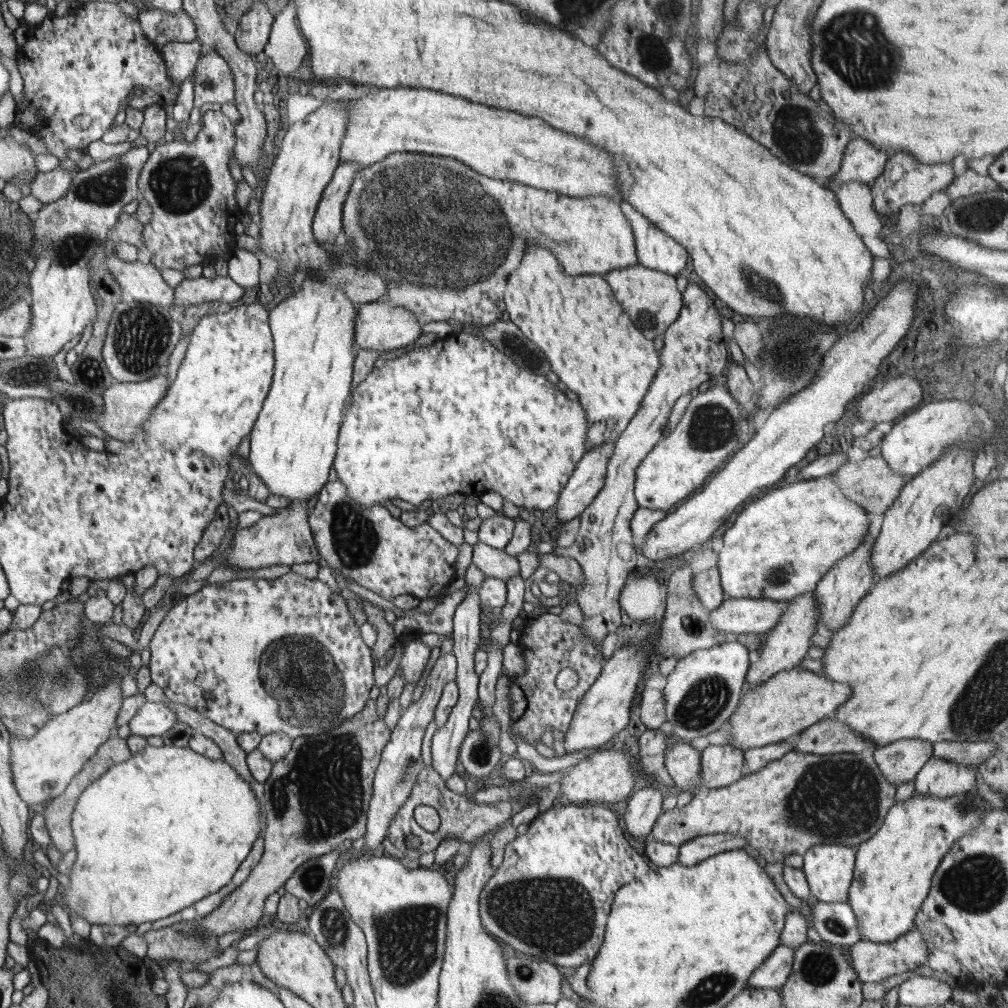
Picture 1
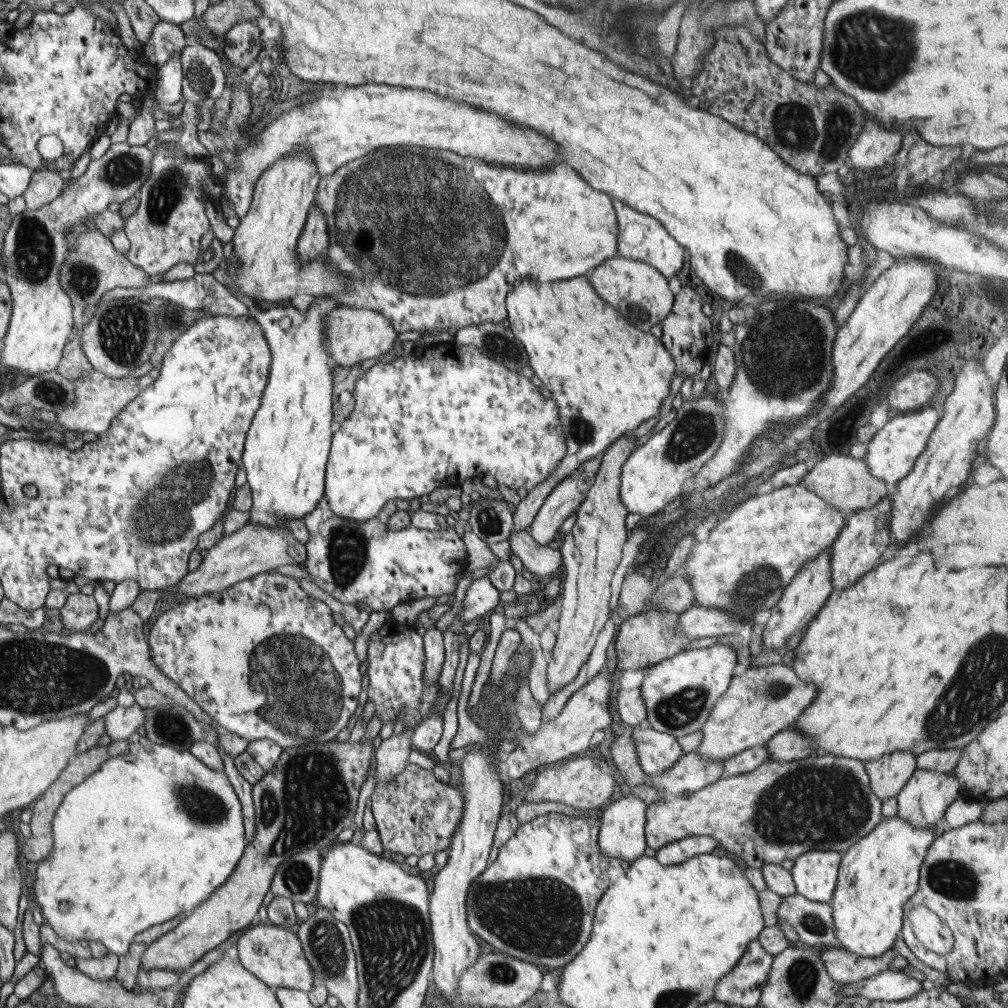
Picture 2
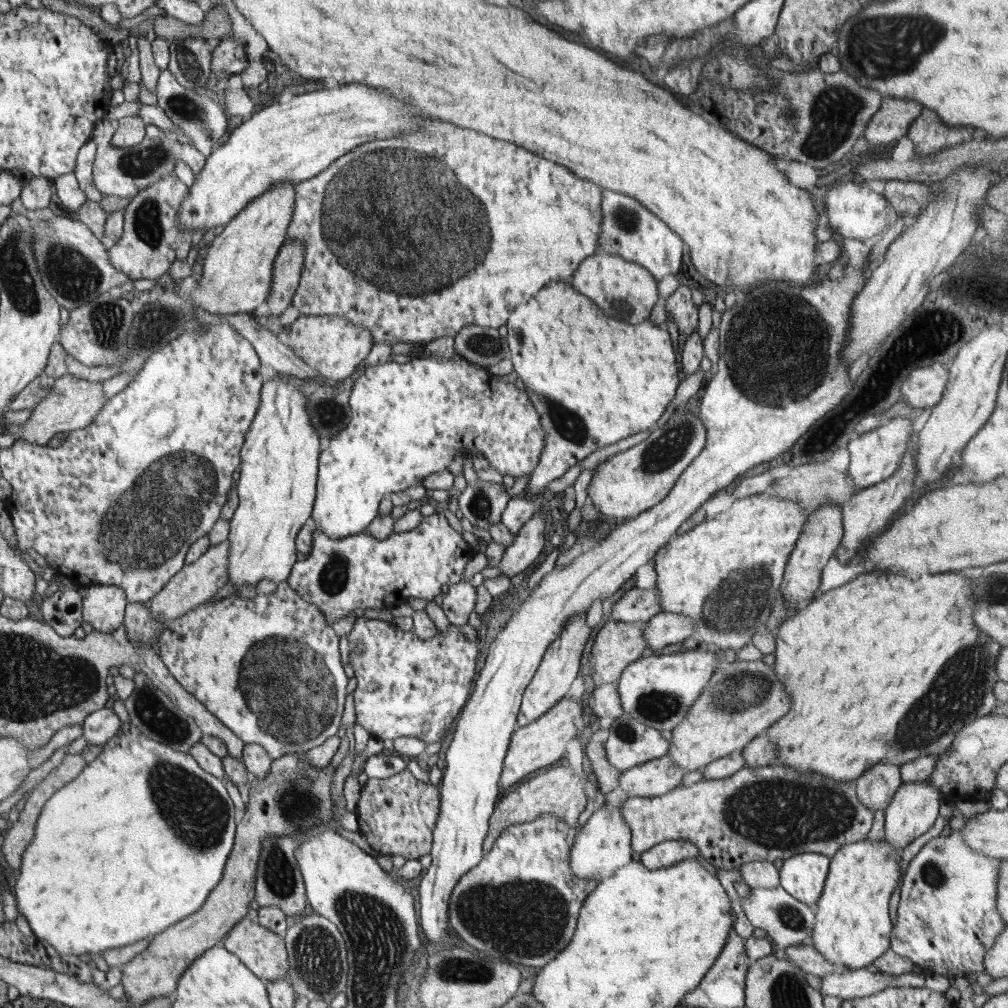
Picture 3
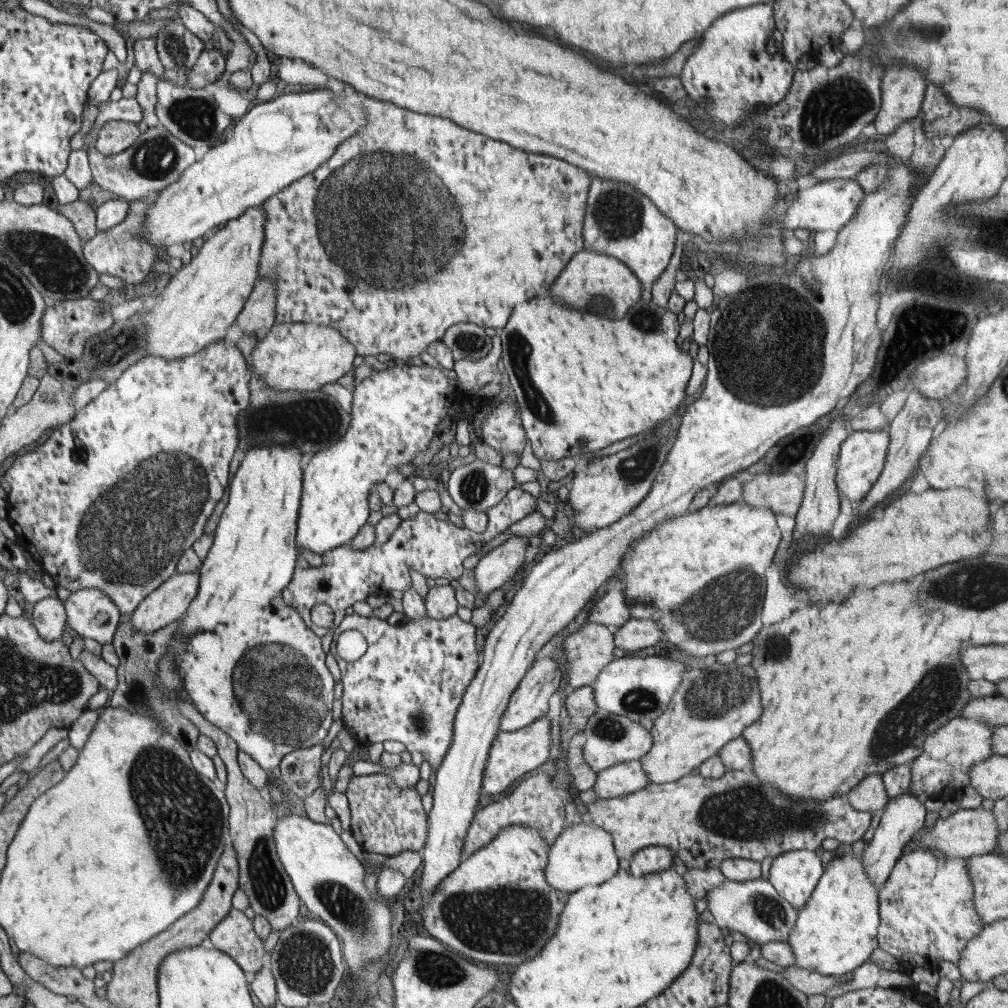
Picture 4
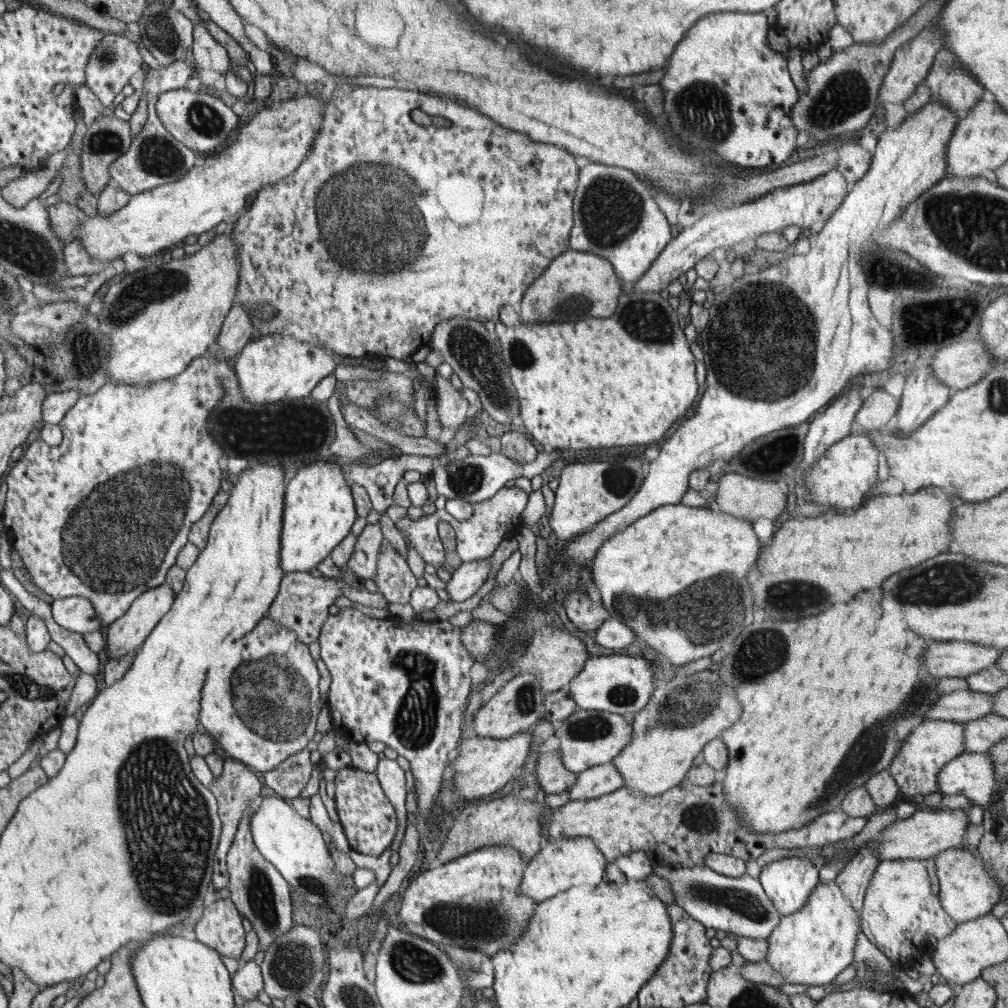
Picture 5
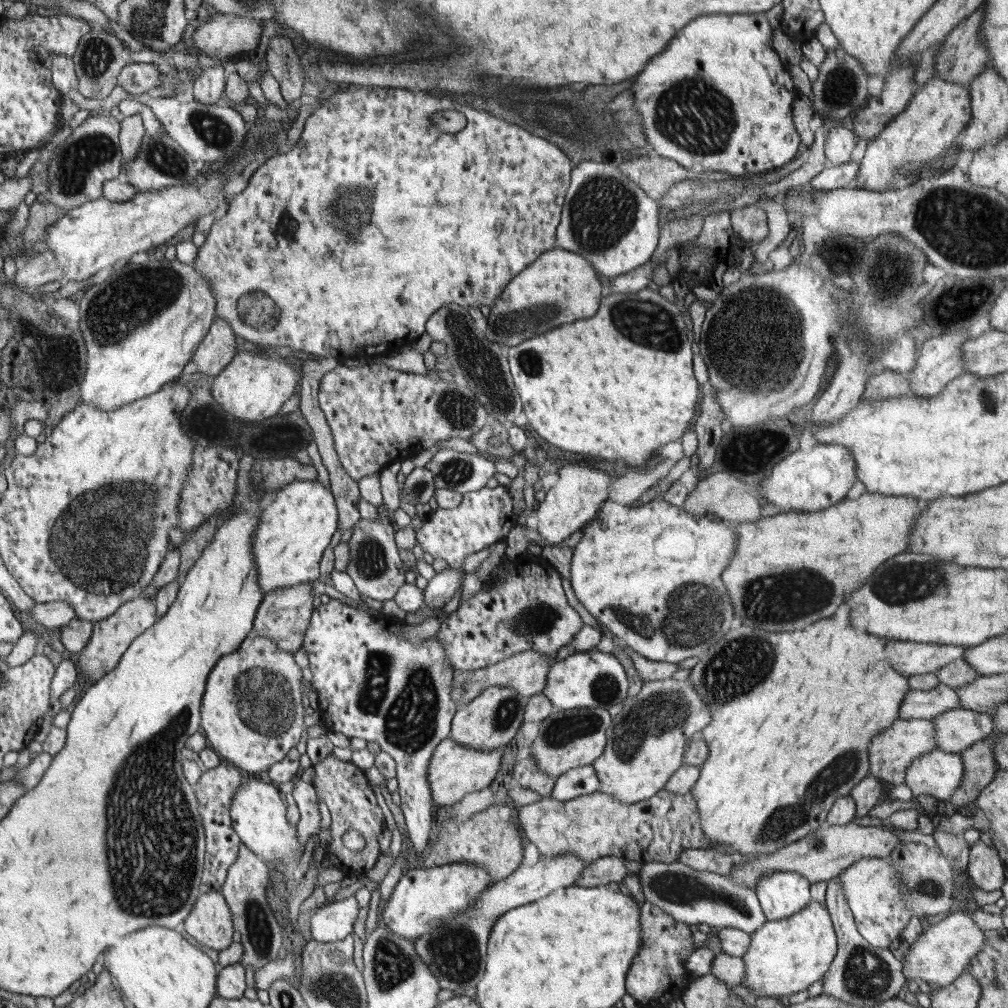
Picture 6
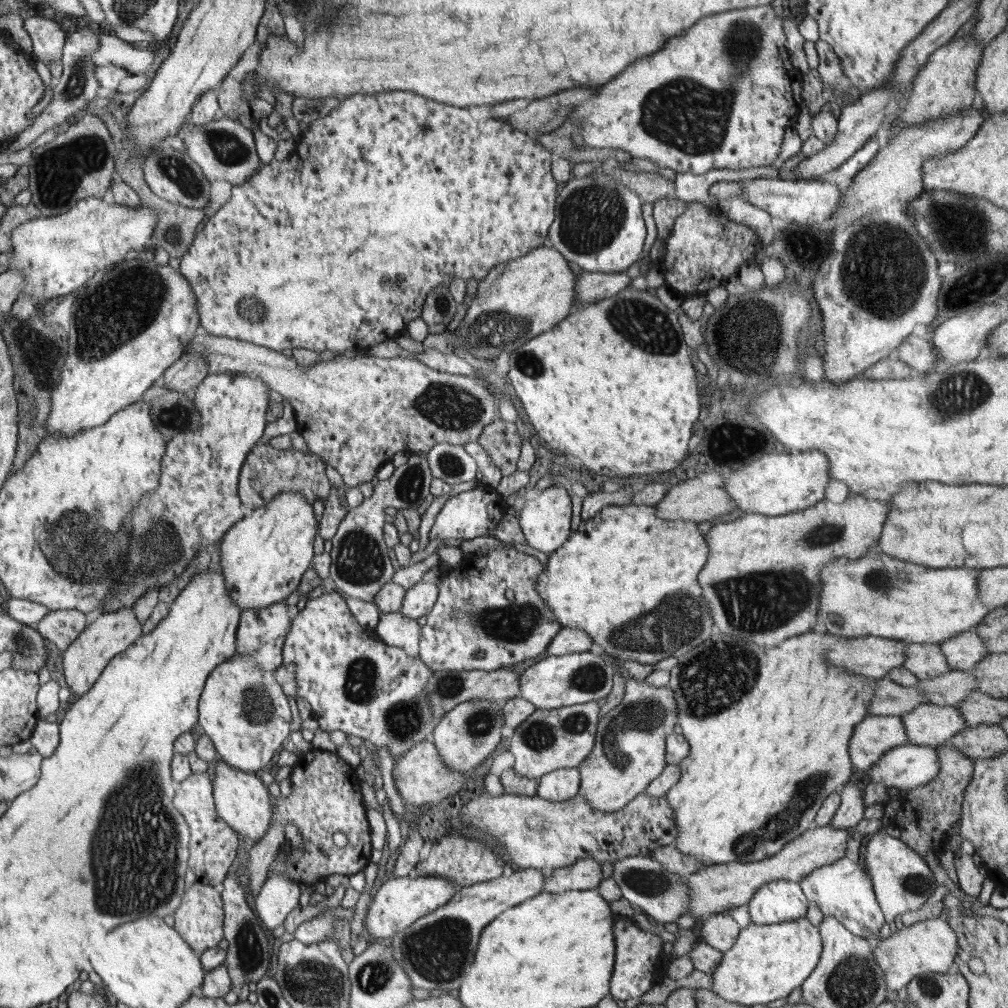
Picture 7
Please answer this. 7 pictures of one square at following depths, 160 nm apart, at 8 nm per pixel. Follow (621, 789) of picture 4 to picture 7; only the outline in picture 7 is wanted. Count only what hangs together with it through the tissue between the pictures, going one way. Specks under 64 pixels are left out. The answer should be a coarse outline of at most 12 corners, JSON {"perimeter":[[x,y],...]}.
{"perimeter":[[576,767],[553,770],[538,781],[536,795],[562,802],[579,794]]}

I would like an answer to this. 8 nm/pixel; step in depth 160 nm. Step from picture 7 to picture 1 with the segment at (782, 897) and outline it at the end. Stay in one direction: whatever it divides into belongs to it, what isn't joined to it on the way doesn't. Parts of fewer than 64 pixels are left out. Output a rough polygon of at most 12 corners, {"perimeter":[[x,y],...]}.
{"perimeter":[[821,844],[804,854],[812,896],[847,902],[857,849]]}

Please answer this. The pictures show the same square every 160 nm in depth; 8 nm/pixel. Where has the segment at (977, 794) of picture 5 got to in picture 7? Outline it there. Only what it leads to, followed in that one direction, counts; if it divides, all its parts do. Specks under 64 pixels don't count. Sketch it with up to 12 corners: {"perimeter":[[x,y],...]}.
{"perimeter":[[895,746],[866,772],[908,791],[937,778],[935,748]]}

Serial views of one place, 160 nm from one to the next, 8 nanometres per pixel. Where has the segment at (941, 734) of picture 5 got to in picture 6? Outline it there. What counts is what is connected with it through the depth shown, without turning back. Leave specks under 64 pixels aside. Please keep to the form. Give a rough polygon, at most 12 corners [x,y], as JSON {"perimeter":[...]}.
{"perimeter":[[895,720],[870,741],[869,772],[905,784],[912,761],[937,748],[932,721]]}

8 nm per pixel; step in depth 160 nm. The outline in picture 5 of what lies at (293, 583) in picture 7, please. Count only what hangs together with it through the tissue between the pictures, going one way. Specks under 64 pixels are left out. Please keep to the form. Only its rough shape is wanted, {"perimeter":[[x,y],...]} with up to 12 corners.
{"perimeter":[[336,461],[301,464],[285,490],[284,574],[318,566],[350,534]]}

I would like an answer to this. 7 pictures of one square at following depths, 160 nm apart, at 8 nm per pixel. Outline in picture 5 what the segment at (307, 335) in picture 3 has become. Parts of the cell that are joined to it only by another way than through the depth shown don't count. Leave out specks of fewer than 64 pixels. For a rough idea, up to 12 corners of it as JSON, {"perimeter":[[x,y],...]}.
{"perimeter":[[261,335],[237,355],[253,406],[307,397],[343,356]]}

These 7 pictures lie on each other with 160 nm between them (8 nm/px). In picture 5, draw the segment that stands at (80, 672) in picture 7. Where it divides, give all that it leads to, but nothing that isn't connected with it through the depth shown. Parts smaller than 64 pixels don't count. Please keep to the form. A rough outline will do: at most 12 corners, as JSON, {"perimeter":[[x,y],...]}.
{"perimeter":[[166,583],[106,626],[104,662],[138,650],[173,609]]}

